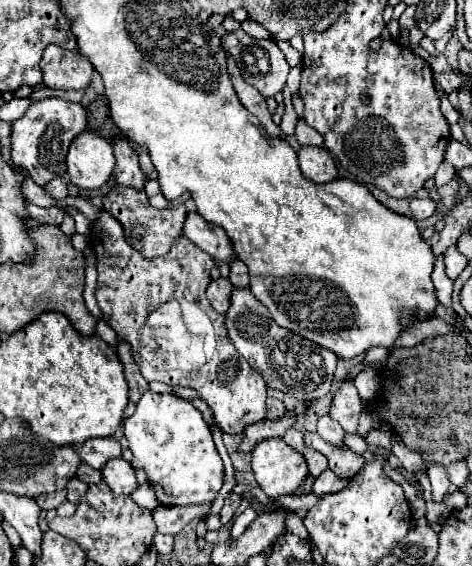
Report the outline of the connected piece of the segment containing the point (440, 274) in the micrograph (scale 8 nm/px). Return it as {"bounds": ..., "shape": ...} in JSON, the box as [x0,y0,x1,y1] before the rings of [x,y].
{"bounds":[433,255,453,307],"shape":[[[439,255],[435,259],[435,267],[433,267],[433,285],[435,285],[435,297],[439,299],[439,303],[451,307],[451,291],[453,291],[453,281],[445,275],[445,261],[443,255]]]}

